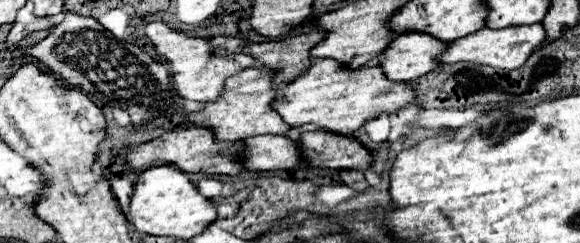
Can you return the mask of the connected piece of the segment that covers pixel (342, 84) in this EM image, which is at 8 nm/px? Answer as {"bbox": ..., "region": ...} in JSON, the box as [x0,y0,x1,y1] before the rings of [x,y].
{"bbox":[274,59,416,135],"region":[[[314,59],[308,73],[300,75],[296,81],[280,89],[274,101],[280,117],[292,125],[300,127],[304,123],[316,123],[326,131],[350,135],[366,125],[366,121],[380,117],[382,113],[394,113],[410,103],[414,103],[416,91],[410,83],[390,81],[380,65],[350,69],[334,59]]]}

